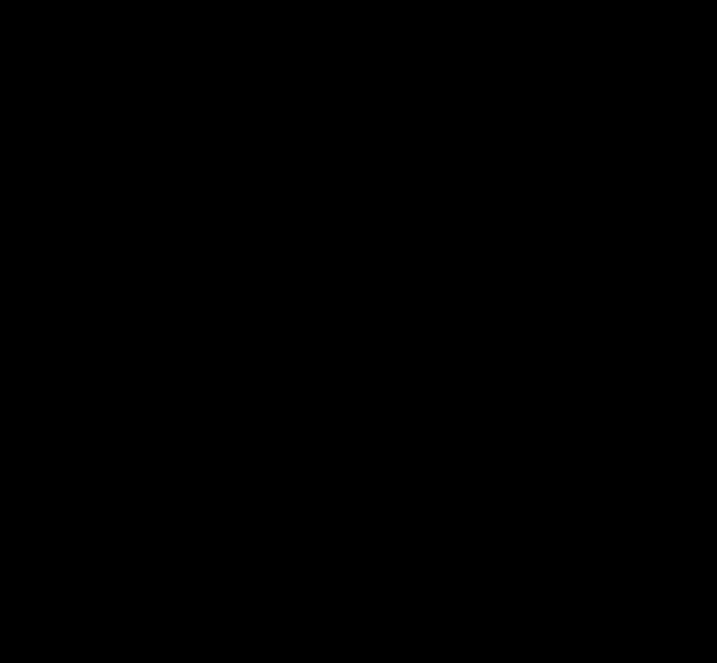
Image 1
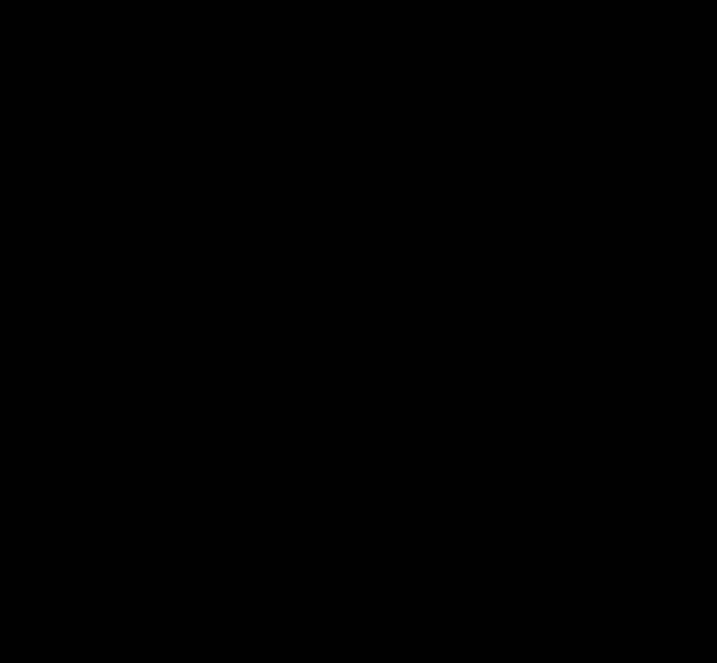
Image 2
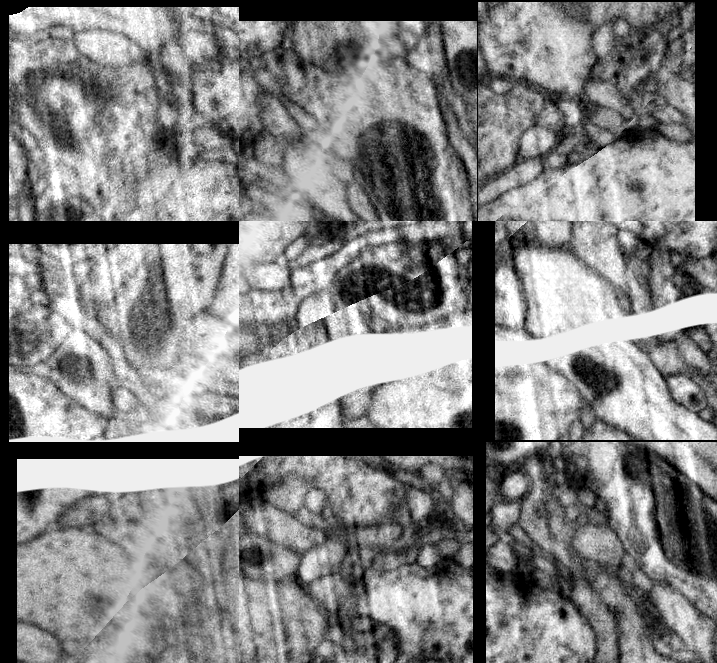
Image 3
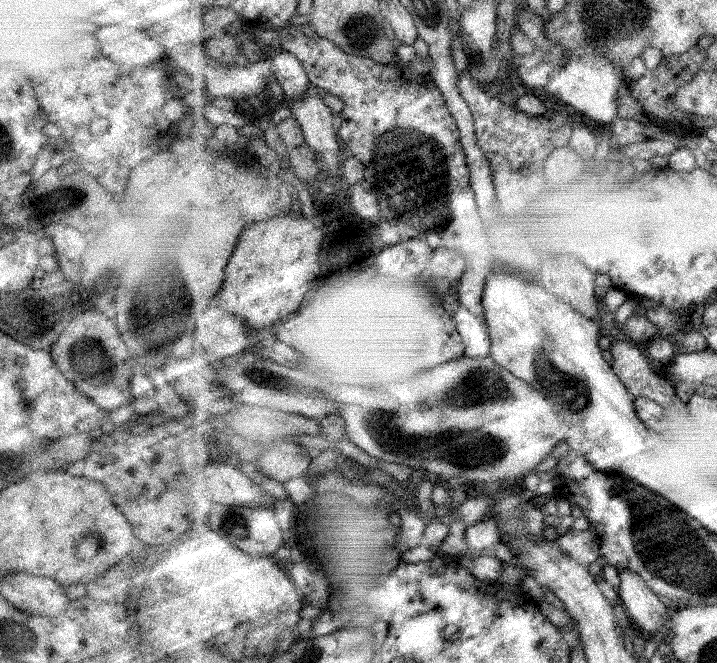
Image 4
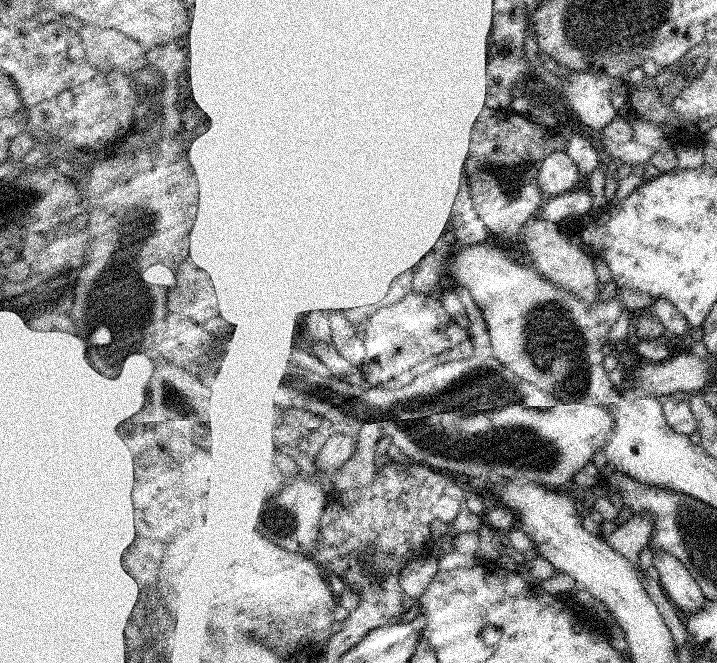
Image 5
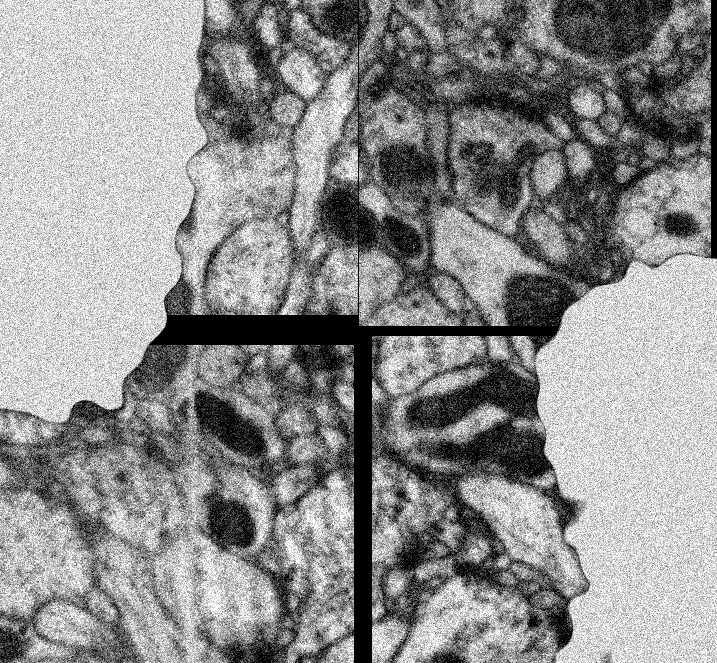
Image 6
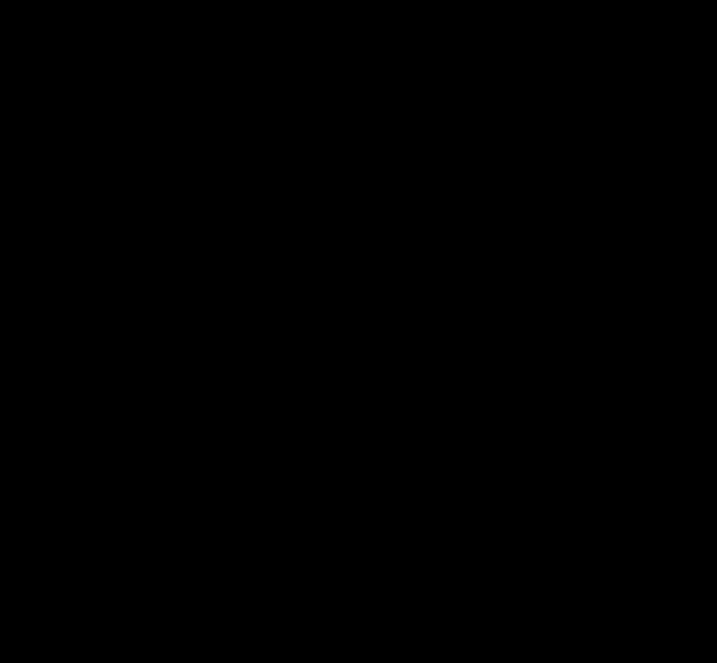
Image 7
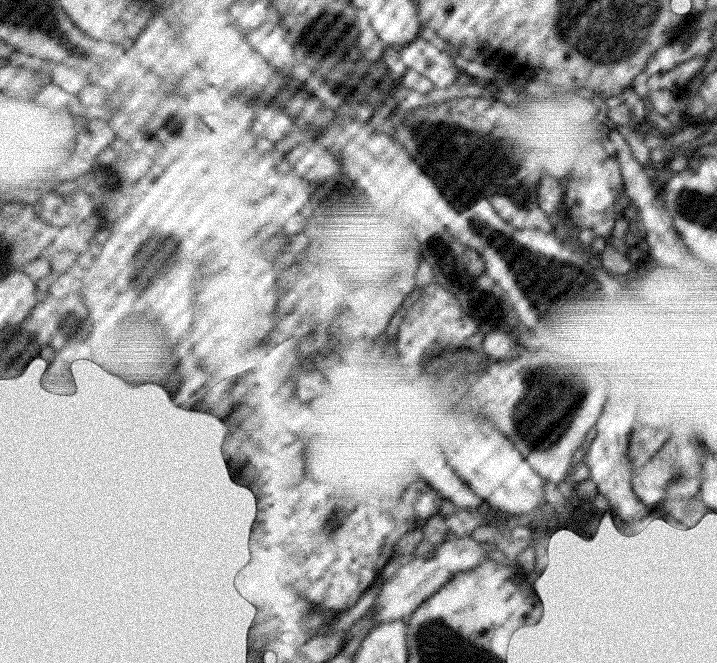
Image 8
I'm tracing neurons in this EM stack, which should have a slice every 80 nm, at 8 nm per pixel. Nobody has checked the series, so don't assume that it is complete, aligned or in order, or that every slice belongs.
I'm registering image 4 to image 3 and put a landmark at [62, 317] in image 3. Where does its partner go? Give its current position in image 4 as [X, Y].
[74, 288]

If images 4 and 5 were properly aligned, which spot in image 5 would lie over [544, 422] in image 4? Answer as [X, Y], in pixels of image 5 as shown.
[575, 423]

